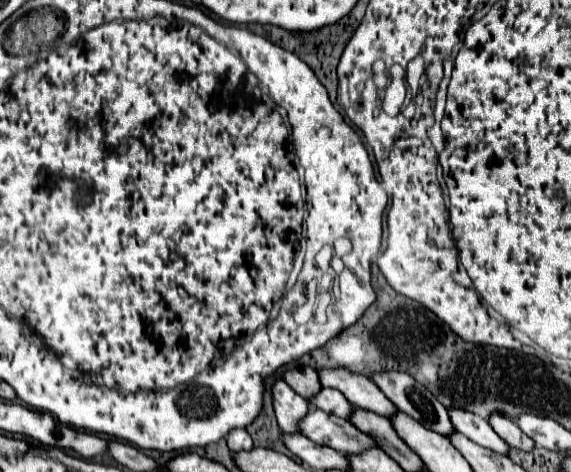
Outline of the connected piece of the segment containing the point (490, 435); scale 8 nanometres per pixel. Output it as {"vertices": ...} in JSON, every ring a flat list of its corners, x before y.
{"vertices":[[450,409,452,413,452,423,456,427,456,431,460,431,462,435,466,435,470,441,486,447,486,449,492,449,492,451,498,451,500,455,506,455,508,453,508,443,490,427,490,423,470,411,462,411,462,409]]}

